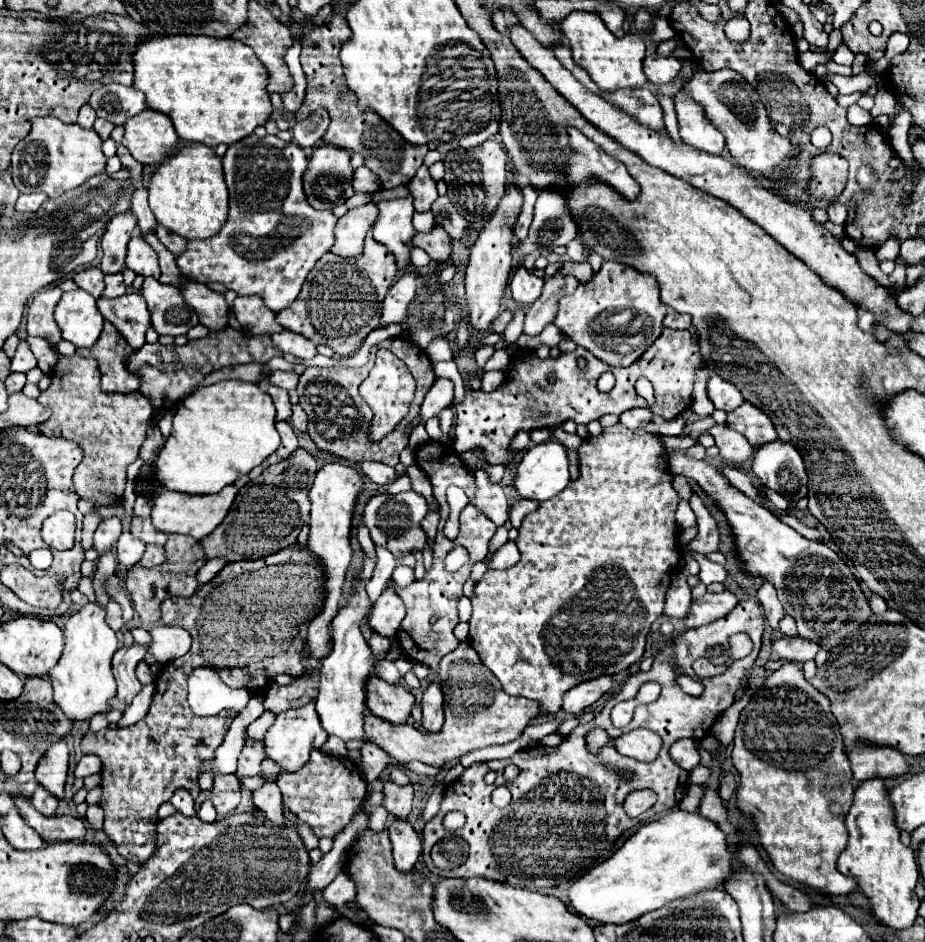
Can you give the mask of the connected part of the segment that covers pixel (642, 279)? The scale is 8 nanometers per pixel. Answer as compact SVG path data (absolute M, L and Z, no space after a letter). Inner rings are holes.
M603 262L601 270L587 282L579 282L573 294L559 300L555 326L577 346L587 348L593 356L609 366L633 364L661 334L667 304L659 298L653 276L641 274L617 262Z

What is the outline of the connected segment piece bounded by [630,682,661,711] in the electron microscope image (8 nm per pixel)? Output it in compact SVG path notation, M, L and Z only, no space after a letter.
M648 682L641 686L636 699L632 700L630 709L633 709L639 704L648 704L655 701L661 692L661 687L658 683Z

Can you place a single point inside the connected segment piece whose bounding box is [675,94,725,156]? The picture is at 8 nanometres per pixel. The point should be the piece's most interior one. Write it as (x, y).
(695, 129)

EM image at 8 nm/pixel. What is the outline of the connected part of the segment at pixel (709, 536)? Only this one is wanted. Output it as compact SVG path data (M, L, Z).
M691 492L691 500L689 500L695 516L697 516L697 536L691 540L691 544L687 546L689 550L701 552L701 554L711 554L719 550L719 528L715 518L709 514L703 498L699 496L699 492Z

